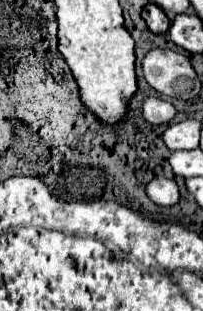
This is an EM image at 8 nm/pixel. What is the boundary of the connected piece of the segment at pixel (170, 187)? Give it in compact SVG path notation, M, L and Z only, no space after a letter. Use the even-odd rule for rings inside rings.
M151 179L145 183L147 197L157 205L175 205L179 201L177 183L171 179Z

